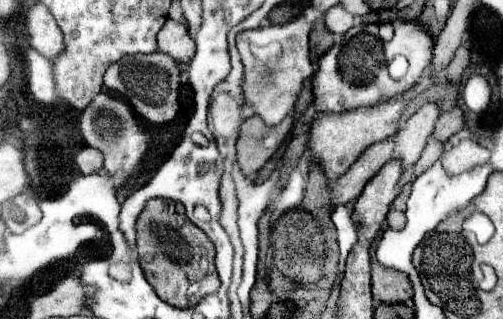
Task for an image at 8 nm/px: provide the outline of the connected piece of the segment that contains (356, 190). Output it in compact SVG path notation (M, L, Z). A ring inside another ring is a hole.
M392 138L376 142L374 146L368 146L360 154L360 158L352 164L352 168L346 174L342 174L334 186L330 186L332 202L348 204L356 200L362 194L364 186L370 182L370 178L382 168L382 164L386 164L392 158L392 150L394 150Z

